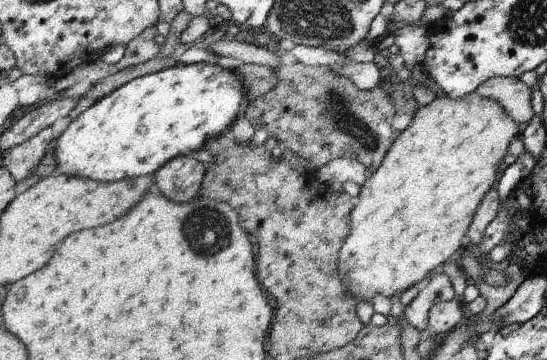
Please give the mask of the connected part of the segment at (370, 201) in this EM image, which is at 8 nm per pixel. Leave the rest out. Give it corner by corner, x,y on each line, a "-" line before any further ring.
477,90
462,98
453,99
448,95
436,97
430,104
417,109
410,126
400,132
381,166
377,168
376,172
368,174
368,179
361,186
361,191
356,199
356,206
354,206
354,210
351,213
351,234
345,240
345,244
340,250
338,270
343,278
343,284
346,286
347,293
353,300
366,299
371,301
376,294
384,294
384,296
390,297
397,292
402,294
407,288
412,287
413,284
418,284
429,278
436,269
442,268
444,262
456,250
460,249
460,246
464,246
462,240
466,236
466,230
469,230
468,226
472,226
477,208
482,203
482,200
484,200
486,194
492,189
492,184
496,182
496,174
500,170
502,158
508,152
508,142
512,142
512,138
518,132
520,132
520,126
518,126
515,120
510,118
510,115
505,112
502,105
493,98
480,96

